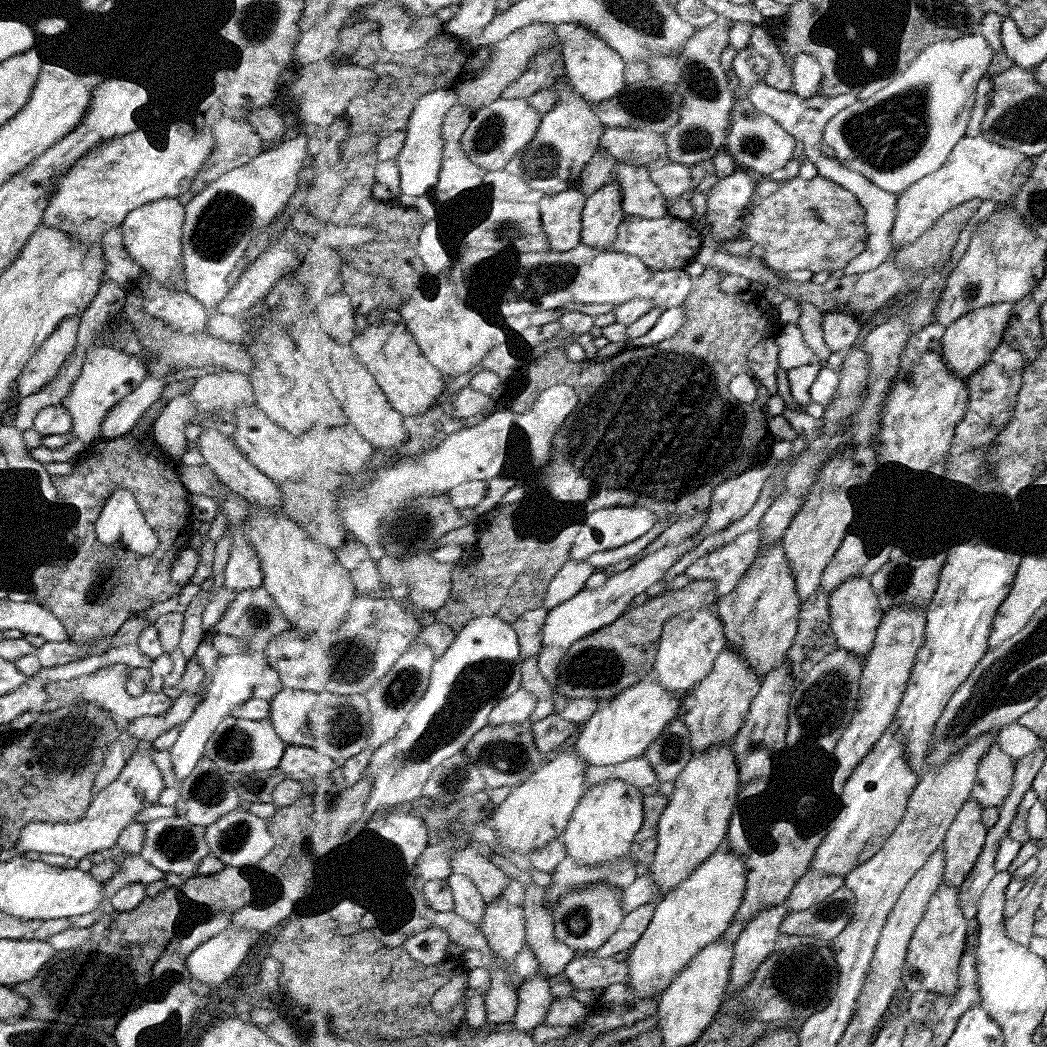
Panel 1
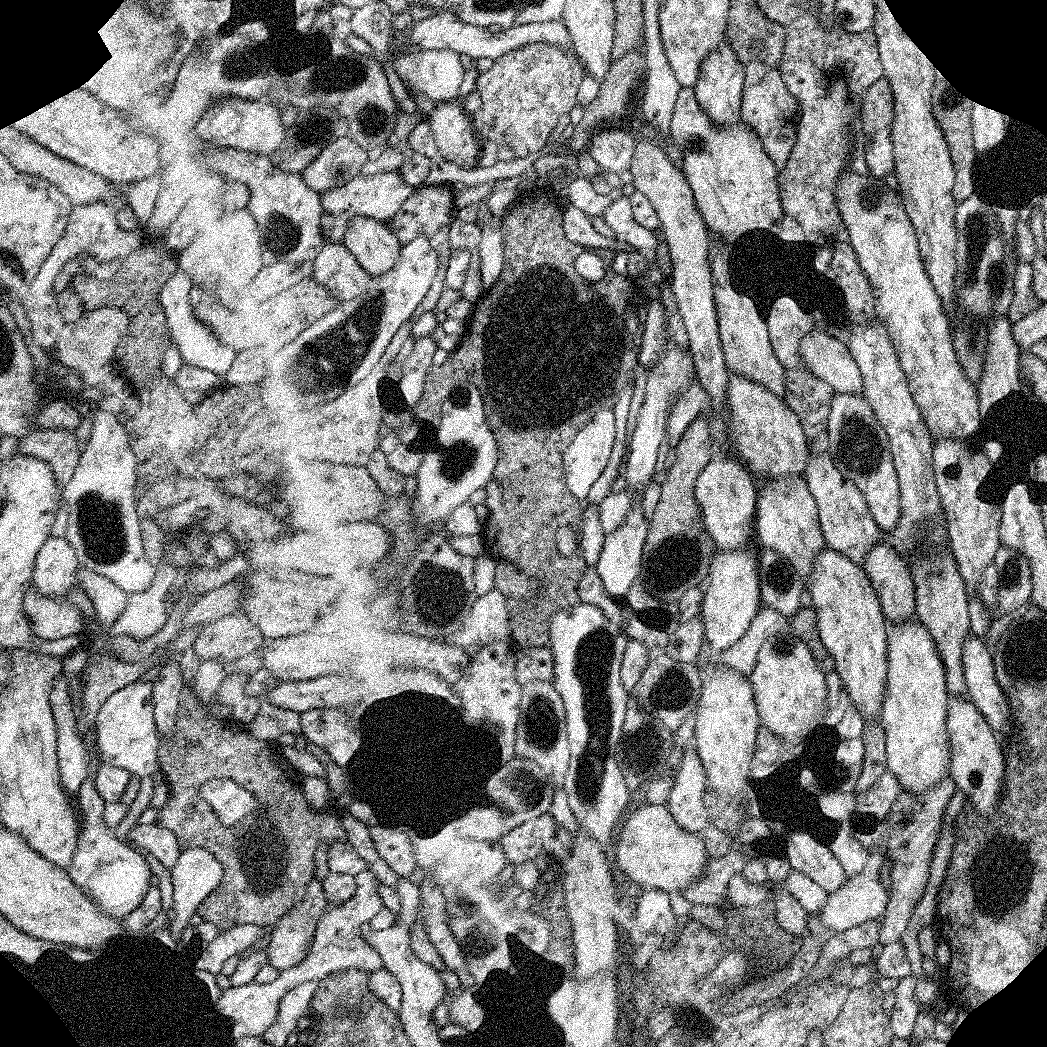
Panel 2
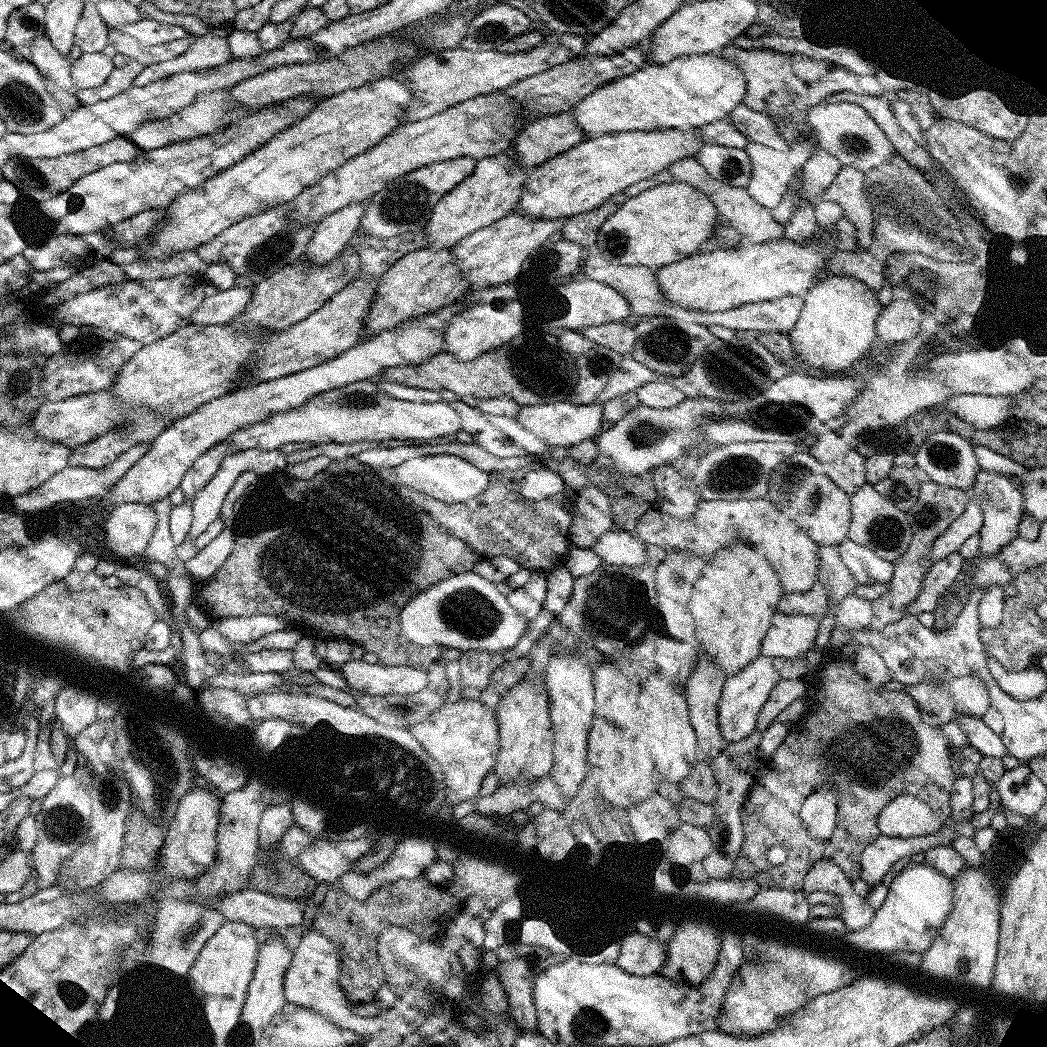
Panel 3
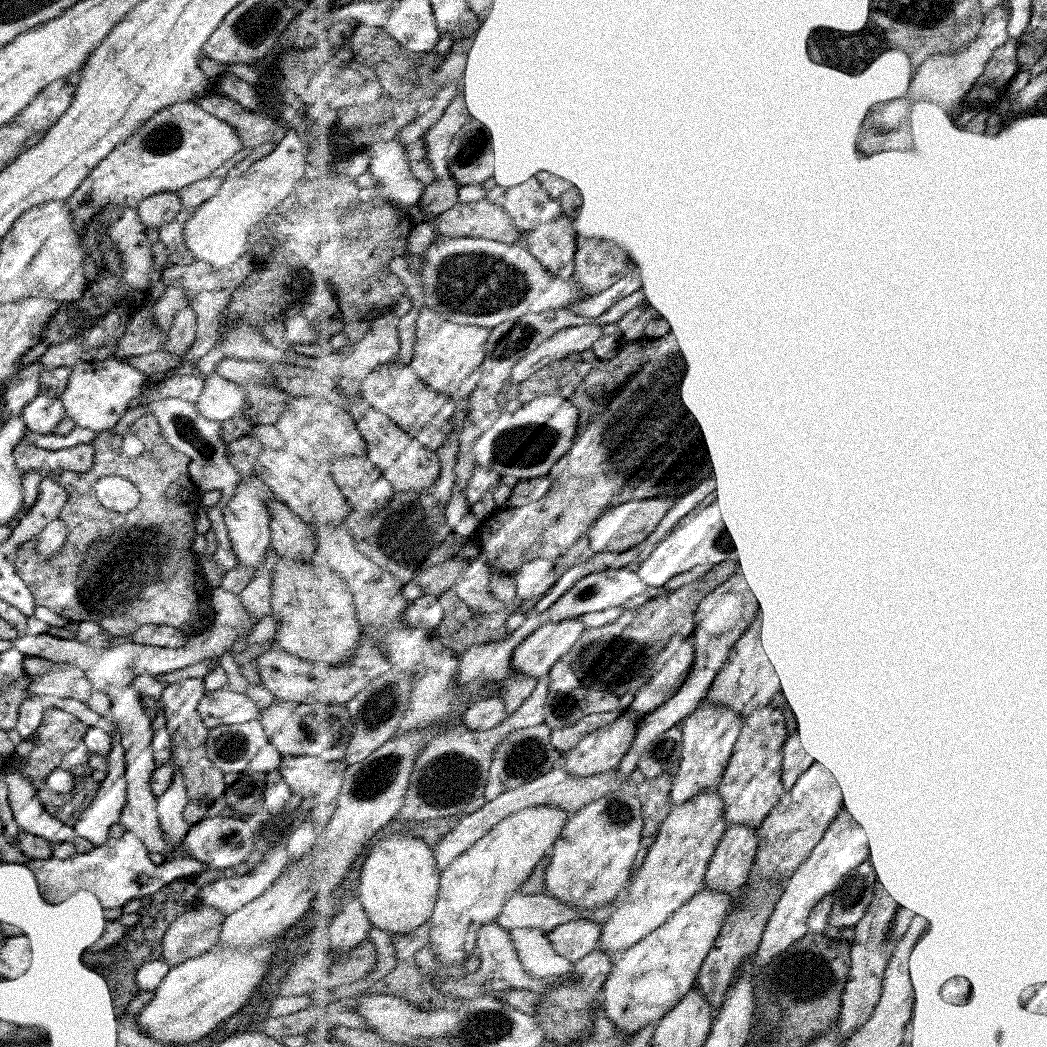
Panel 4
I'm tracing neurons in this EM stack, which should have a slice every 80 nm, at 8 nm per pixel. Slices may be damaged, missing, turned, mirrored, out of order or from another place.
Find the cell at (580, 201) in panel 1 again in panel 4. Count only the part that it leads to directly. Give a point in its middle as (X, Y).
(555, 243)

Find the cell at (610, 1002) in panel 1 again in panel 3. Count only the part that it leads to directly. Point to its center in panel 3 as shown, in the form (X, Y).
(783, 86)

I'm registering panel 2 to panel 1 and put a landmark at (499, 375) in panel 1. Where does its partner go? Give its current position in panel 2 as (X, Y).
(399, 421)

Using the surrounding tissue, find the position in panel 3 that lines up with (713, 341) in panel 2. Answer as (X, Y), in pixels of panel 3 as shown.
(316, 375)

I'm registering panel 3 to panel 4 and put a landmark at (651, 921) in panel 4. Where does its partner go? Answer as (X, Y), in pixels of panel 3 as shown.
(661, 133)

